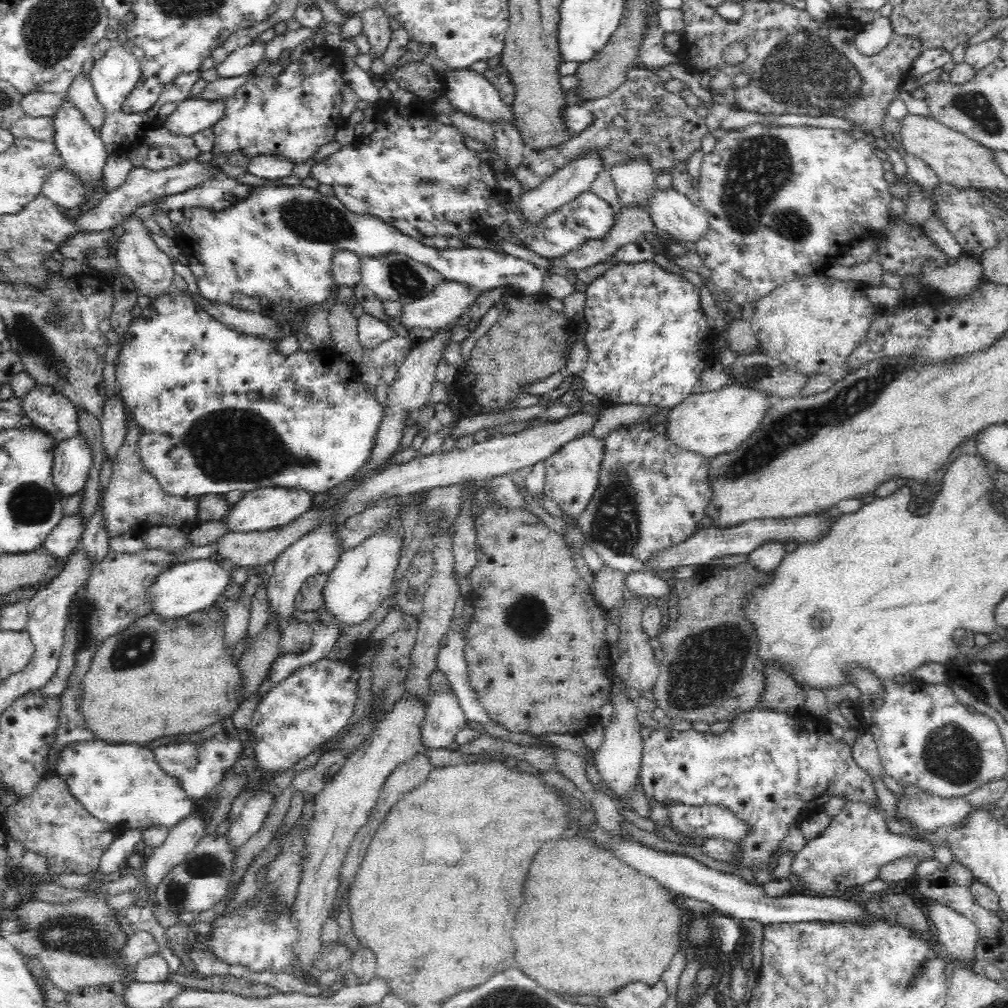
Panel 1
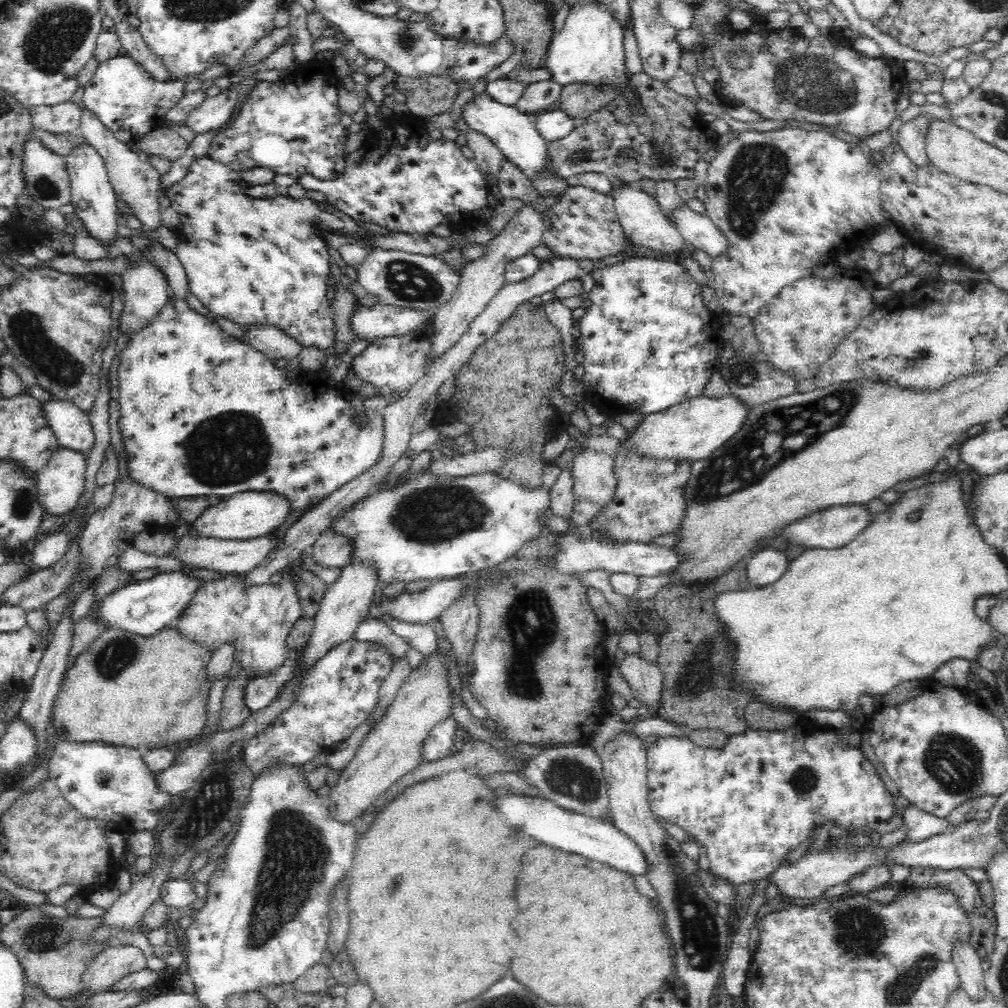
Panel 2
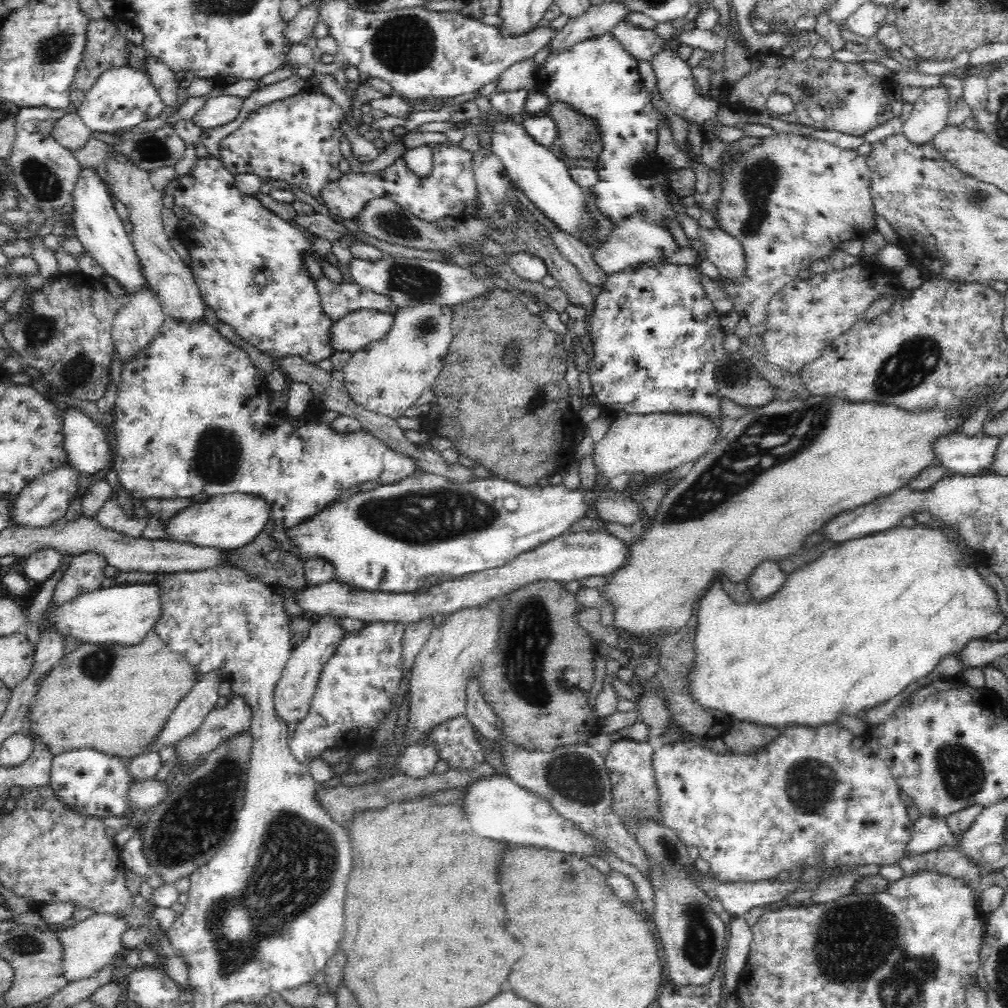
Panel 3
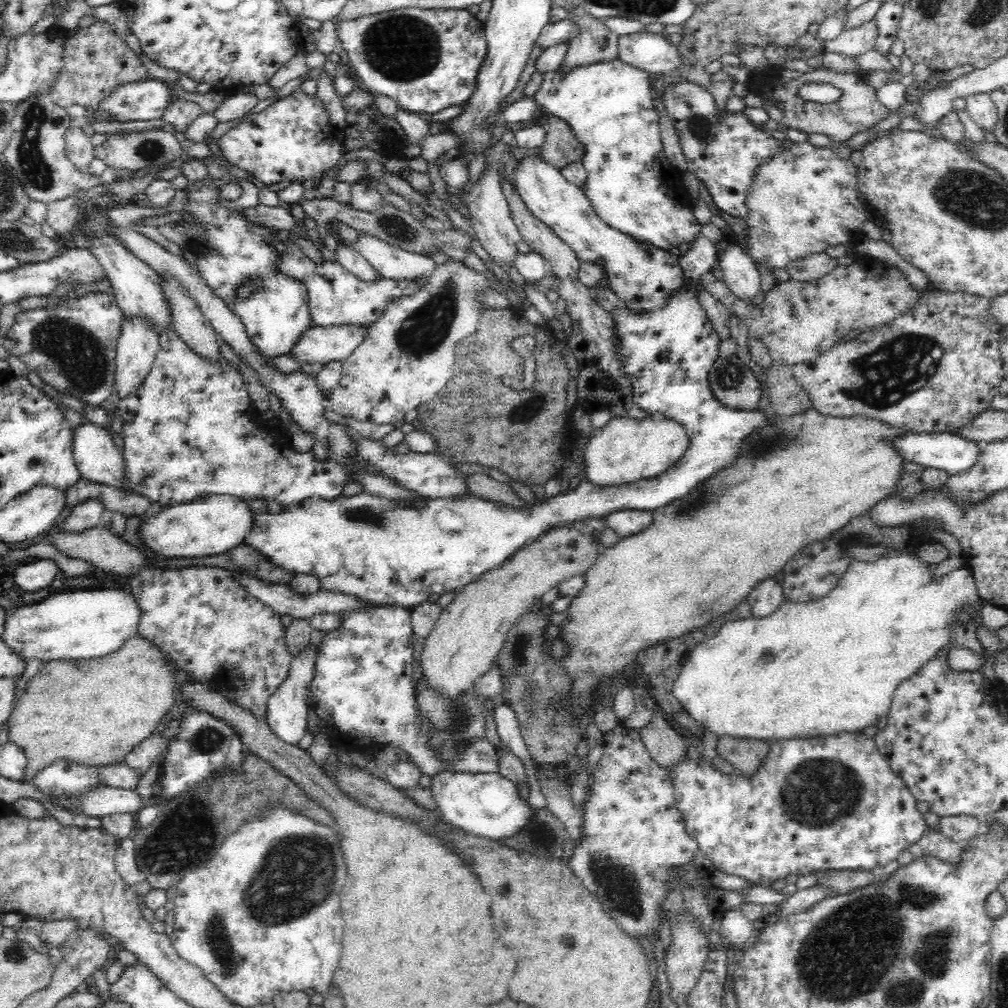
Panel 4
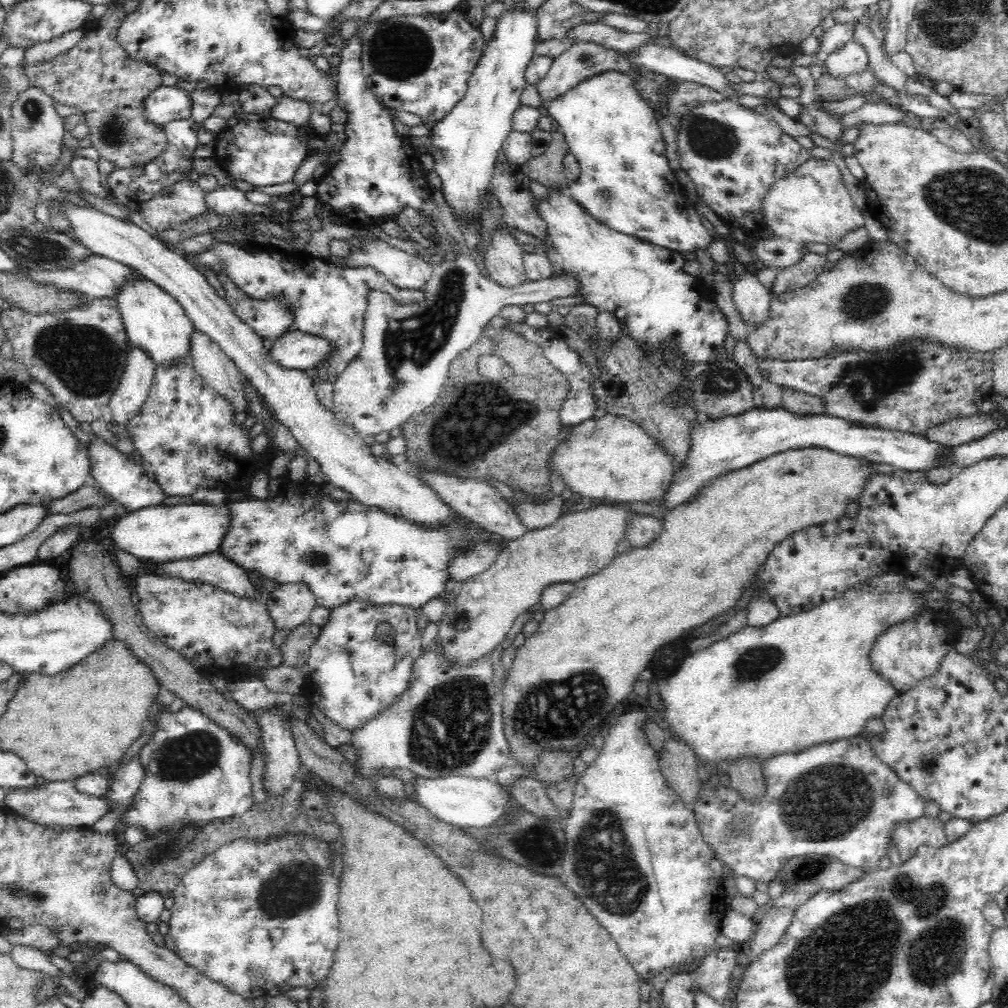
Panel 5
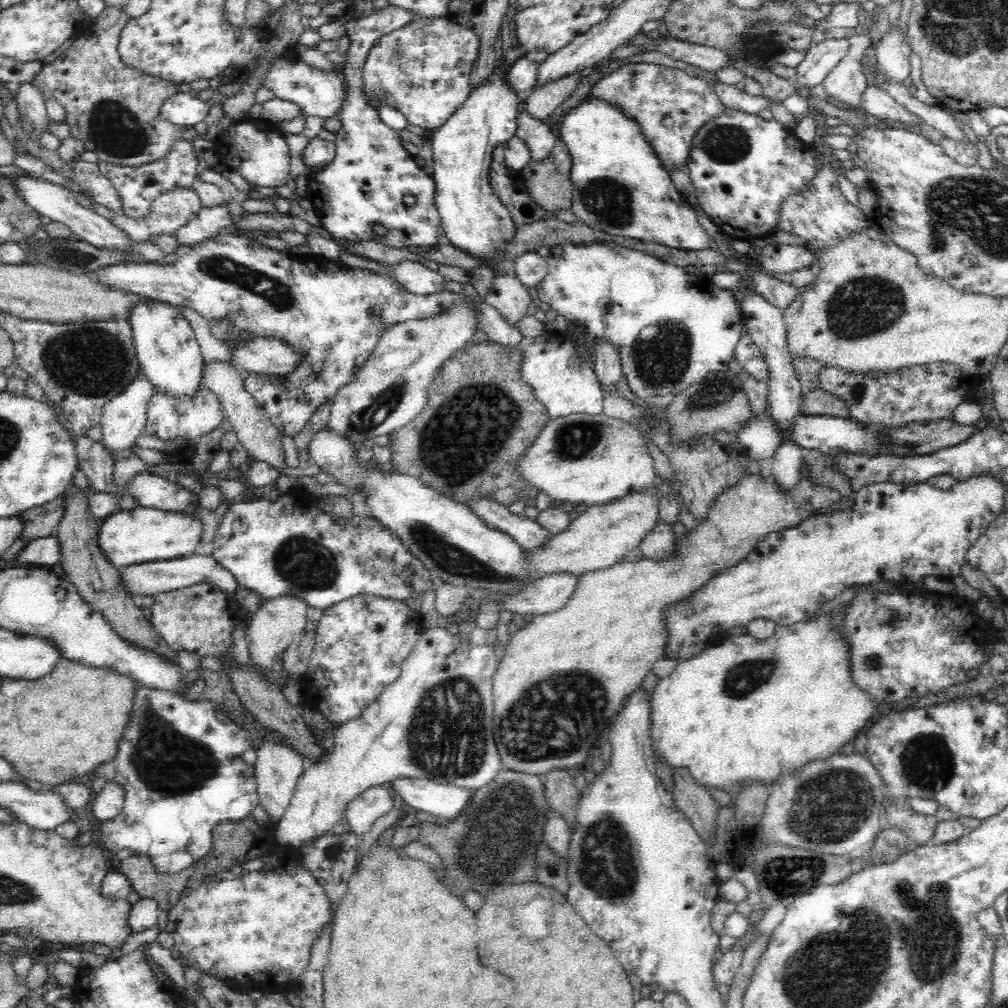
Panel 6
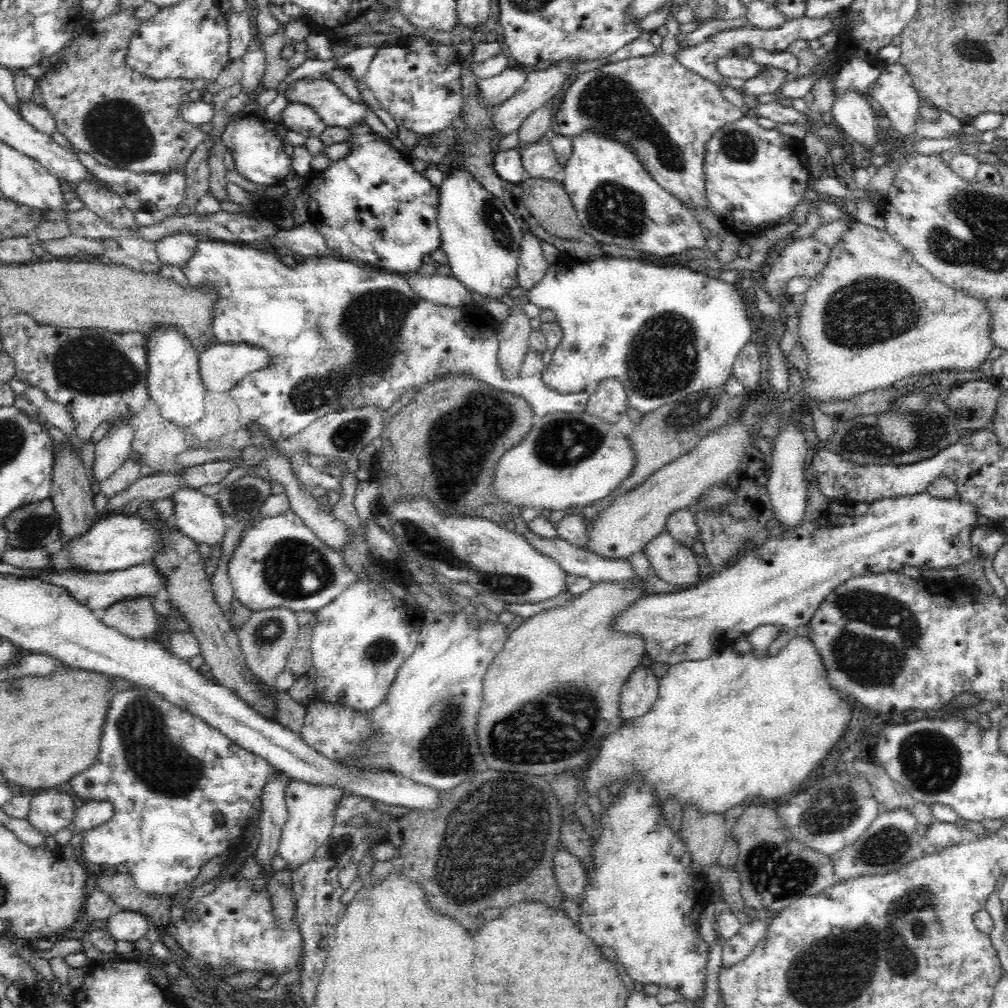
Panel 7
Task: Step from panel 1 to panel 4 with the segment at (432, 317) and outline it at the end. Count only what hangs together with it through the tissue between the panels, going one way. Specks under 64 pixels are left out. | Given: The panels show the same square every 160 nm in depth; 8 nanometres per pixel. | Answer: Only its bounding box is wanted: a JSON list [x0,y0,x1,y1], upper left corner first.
[292,323,370,365]

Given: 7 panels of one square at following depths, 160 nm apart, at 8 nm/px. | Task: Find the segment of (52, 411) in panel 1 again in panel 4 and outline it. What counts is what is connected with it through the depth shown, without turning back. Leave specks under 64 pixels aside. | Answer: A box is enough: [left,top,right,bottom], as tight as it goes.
[72,421,123,488]

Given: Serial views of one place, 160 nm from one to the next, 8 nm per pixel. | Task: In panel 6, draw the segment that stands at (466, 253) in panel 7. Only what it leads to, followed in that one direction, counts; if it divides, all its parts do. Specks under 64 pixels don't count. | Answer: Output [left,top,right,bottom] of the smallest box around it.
[428,41,526,262]

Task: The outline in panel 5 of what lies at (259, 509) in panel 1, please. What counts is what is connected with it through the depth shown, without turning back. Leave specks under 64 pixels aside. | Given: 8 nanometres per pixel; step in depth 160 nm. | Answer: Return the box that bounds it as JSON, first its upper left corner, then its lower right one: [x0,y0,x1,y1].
[109,503,232,563]

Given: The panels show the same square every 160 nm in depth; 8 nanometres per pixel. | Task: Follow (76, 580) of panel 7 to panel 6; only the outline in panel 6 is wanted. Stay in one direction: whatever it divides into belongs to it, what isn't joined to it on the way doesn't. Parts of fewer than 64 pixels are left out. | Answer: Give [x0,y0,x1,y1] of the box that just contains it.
[120,550,240,596]

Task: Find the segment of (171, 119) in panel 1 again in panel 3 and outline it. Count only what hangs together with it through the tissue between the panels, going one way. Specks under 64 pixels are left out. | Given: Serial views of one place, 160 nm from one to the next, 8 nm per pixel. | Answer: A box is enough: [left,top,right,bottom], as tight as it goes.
[192,93,244,131]

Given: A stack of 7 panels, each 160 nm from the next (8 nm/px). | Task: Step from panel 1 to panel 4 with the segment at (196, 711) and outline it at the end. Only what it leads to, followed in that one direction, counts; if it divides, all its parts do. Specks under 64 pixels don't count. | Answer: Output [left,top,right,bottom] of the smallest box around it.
[8,634,179,783]

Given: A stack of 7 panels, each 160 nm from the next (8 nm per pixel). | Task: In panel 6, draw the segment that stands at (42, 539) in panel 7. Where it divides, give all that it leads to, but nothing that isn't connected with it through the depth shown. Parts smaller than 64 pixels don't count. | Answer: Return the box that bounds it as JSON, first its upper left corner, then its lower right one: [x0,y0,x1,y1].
[20,495,67,541]

